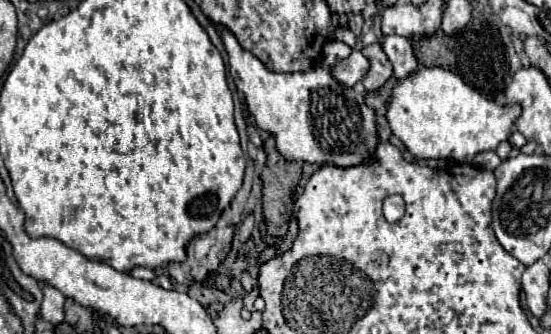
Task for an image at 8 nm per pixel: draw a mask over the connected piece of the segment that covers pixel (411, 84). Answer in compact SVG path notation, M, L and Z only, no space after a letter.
M420 67L406 79L400 79L386 103L386 121L392 133L404 143L404 147L416 159L456 159L460 163L472 163L472 159L482 151L494 151L500 141L506 141L516 117L520 115L520 105L498 105L482 97L476 89L468 87L456 73L442 67Z

